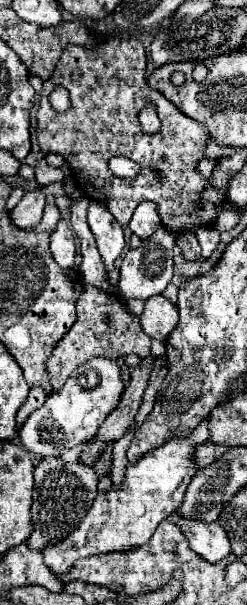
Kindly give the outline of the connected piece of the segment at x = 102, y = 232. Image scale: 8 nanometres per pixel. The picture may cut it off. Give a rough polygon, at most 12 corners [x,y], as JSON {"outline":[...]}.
{"outline":[[96,201],[88,207],[88,225],[108,267],[112,291],[114,261],[126,245],[122,227]]}

